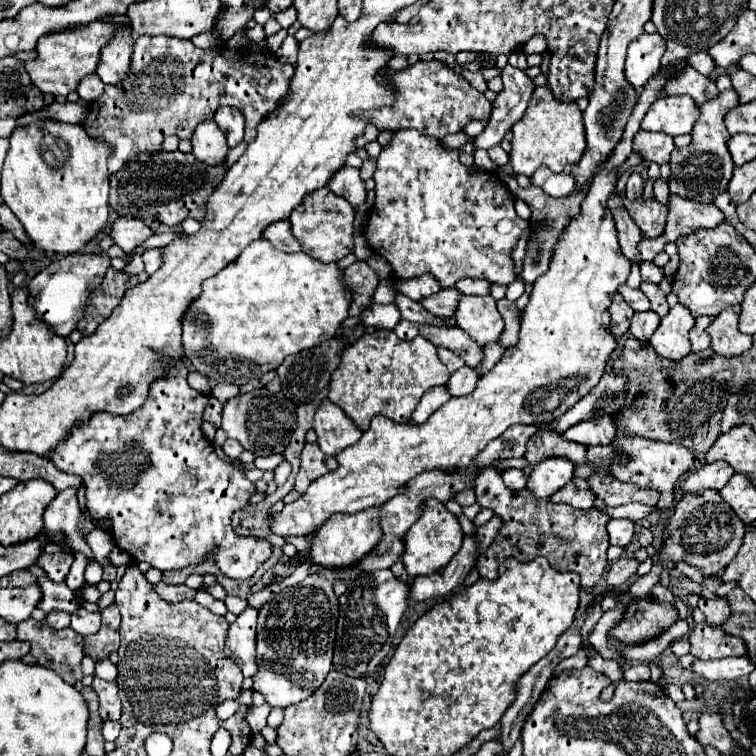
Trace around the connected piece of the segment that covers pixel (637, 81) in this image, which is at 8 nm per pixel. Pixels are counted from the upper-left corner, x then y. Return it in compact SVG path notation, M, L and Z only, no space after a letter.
M643 33L639 39L631 41L625 61L625 77L635 89L641 89L647 79L659 71L665 49L665 39L657 33Z

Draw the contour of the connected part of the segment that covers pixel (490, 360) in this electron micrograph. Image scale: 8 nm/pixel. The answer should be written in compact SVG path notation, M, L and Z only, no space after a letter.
M495 341L495 343L489 343L487 347L485 347L485 359L483 359L483 363L477 367L477 371L479 371L479 375L483 375L483 373L487 373L499 359L501 359L501 355L507 351L507 347L499 347L499 341Z

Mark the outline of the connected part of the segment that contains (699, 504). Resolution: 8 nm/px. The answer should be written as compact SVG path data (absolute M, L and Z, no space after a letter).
M707 489L699 495L683 495L675 505L673 515L663 521L663 531L667 537L657 555L663 565L685 561L687 565L697 567L705 577L715 577L737 555L743 541L745 525L721 499L720 493Z

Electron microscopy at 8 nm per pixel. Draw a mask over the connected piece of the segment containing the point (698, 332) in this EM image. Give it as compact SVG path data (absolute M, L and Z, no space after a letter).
M699 317L695 321L695 327L689 331L689 339L691 339L691 351L699 353L703 349L709 349L709 335L705 333L705 327L709 325L713 317Z

